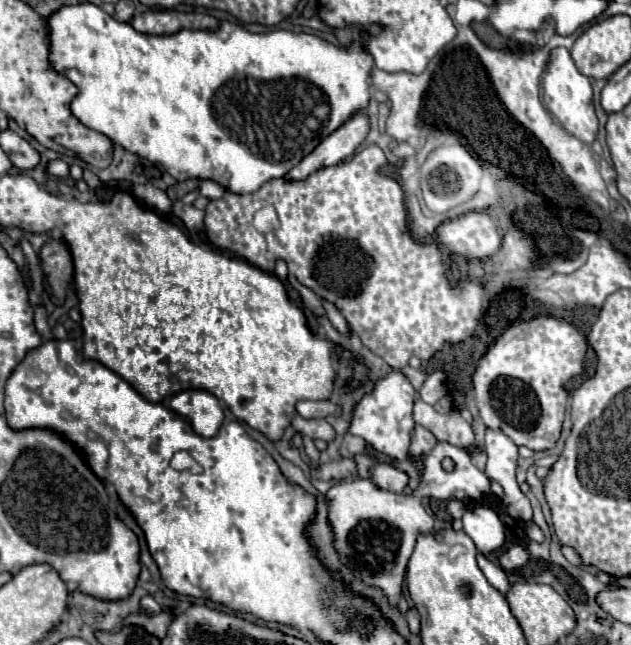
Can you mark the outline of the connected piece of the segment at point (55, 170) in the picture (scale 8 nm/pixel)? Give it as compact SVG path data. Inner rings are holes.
M52 159L46 165L46 173L54 177L68 177L68 163L64 163L62 159Z

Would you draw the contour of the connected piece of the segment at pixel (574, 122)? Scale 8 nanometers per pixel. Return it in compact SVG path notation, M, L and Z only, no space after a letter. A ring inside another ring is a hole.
M554 47L550 51L546 69L542 73L540 81L540 93L542 93L542 105L560 121L560 125L574 135L576 139L592 145L598 137L598 117L592 101L592 83L586 75L578 71L574 65L574 59L570 57L570 51L566 47Z

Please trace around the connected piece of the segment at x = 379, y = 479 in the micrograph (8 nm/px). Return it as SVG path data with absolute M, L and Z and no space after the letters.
M380 463L372 469L372 479L378 487L394 491L394 493L402 493L402 489L408 485L408 475L402 469L396 469L388 463Z

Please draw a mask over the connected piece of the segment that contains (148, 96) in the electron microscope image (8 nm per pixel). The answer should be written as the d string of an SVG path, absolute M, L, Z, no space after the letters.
M94 3L64 5L58 11L54 11L52 15L48 15L44 19L44 25L48 29L48 65L50 65L50 69L54 69L56 73L62 73L68 81L72 81L78 87L78 95L74 97L74 101L70 105L70 111L78 117L78 121L82 125L86 125L88 129L94 129L94 131L110 137L110 141L114 141L114 145L118 145L134 155L144 157L152 163L164 165L166 171L170 175L174 175L178 181L184 181L190 177L212 179L232 193L252 193L252 191L260 189L266 181L276 179L276 177L284 177L294 165L298 165L302 161L302 157L306 157L320 143L320 135L322 135L322 139L326 135L330 135L352 113L366 109L368 99L370 99L368 77L374 67L374 61L362 49L362 45L358 41L350 47L338 49L332 43L328 43L316 35L292 33L292 31L281 29L273 30L272 33L250 33L244 27L240 27L238 23L229 20L222 20L216 31L182 29L172 35L146 35L146 33L136 31L130 23L122 23L122 21L110 17L104 9L100 9Z

